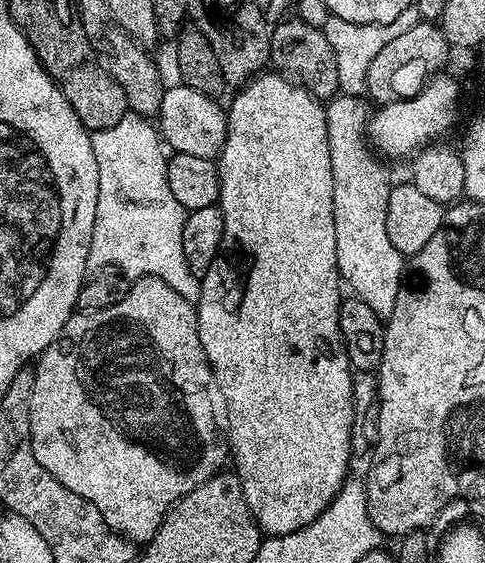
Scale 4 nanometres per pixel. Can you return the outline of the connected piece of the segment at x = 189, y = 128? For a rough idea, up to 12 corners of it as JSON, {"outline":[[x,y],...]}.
{"outline":[[182,83],[157,114],[175,153],[214,160],[226,141],[226,110]]}

